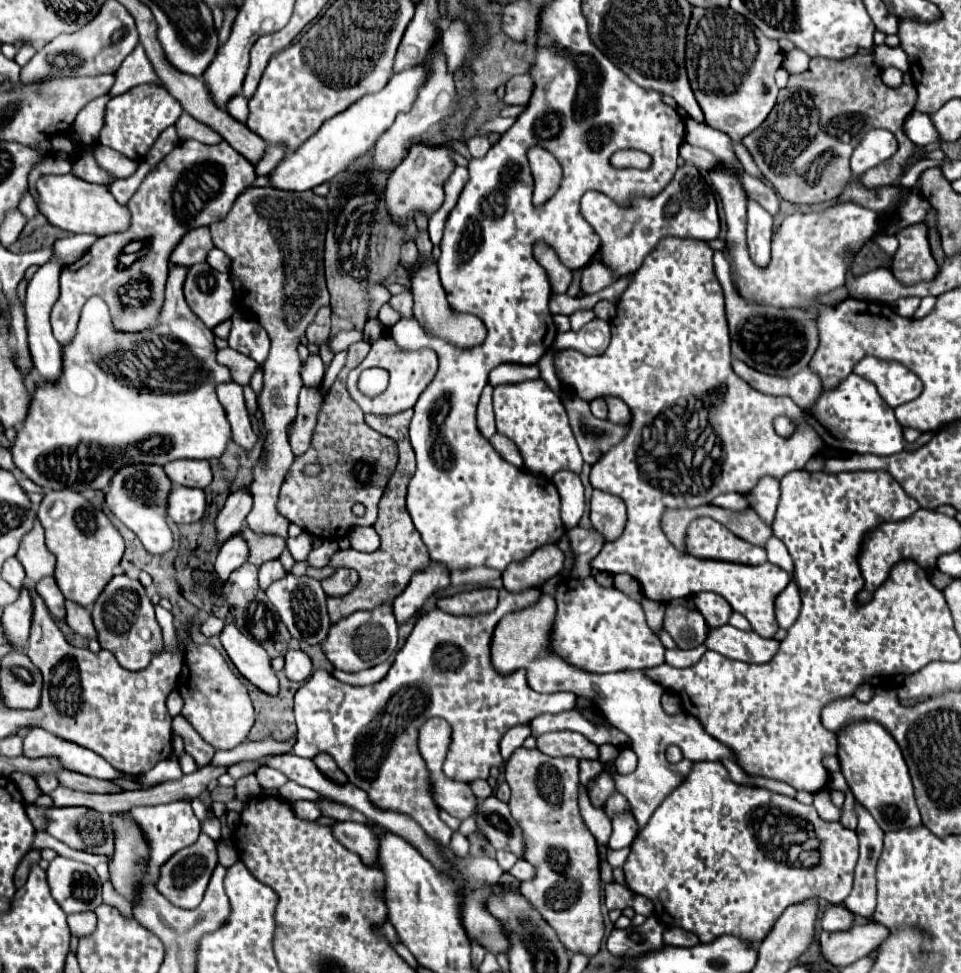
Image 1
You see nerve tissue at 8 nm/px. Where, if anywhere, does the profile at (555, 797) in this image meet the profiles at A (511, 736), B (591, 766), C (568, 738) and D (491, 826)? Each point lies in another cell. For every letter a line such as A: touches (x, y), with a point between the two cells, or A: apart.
A: touches (513, 752)
B: touches (578, 771)
C: touches (556, 756)
D: touches (520, 828)

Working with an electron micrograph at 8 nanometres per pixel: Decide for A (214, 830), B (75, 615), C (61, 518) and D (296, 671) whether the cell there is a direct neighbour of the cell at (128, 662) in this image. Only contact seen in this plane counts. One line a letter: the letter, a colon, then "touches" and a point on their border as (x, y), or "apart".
A: apart
B: touches (93, 624)
C: touches (102, 591)
D: apart

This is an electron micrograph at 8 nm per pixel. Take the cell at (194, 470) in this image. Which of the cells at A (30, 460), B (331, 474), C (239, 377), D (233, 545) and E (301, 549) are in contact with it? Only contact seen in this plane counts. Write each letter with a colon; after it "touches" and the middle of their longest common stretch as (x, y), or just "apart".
A: touches (187, 458)
B: apart
C: apart
D: apart
E: apart

